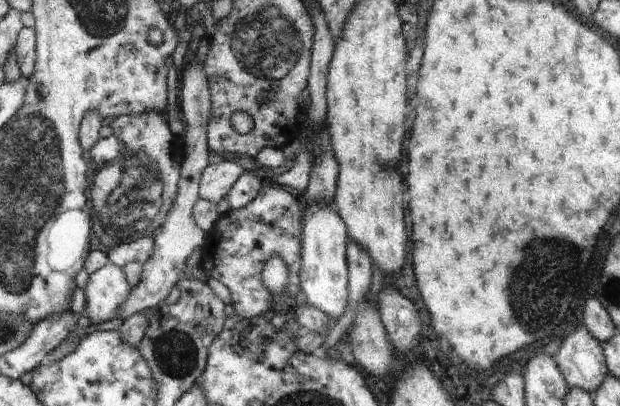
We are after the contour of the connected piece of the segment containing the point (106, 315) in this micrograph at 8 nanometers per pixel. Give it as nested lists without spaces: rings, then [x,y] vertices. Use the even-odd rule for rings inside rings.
[[[109,263],[92,273],[83,291],[86,297],[86,319],[94,321],[96,325],[116,319],[116,313],[130,297],[131,289],[123,269],[116,265]]]

